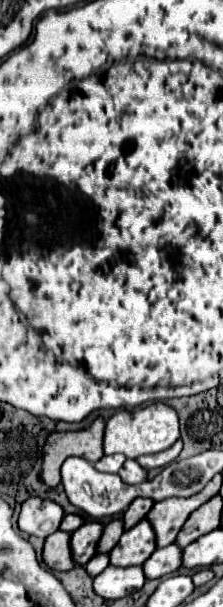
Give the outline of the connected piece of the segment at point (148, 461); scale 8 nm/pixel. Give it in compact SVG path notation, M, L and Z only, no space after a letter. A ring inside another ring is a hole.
M178 440L174 446L170 446L166 452L158 452L158 454L154 454L154 456L140 456L136 462L144 468L144 470L148 470L148 468L162 468L162 466L166 466L166 464L170 464L172 460L176 460L176 456L180 454L180 450L182 450L182 440Z

